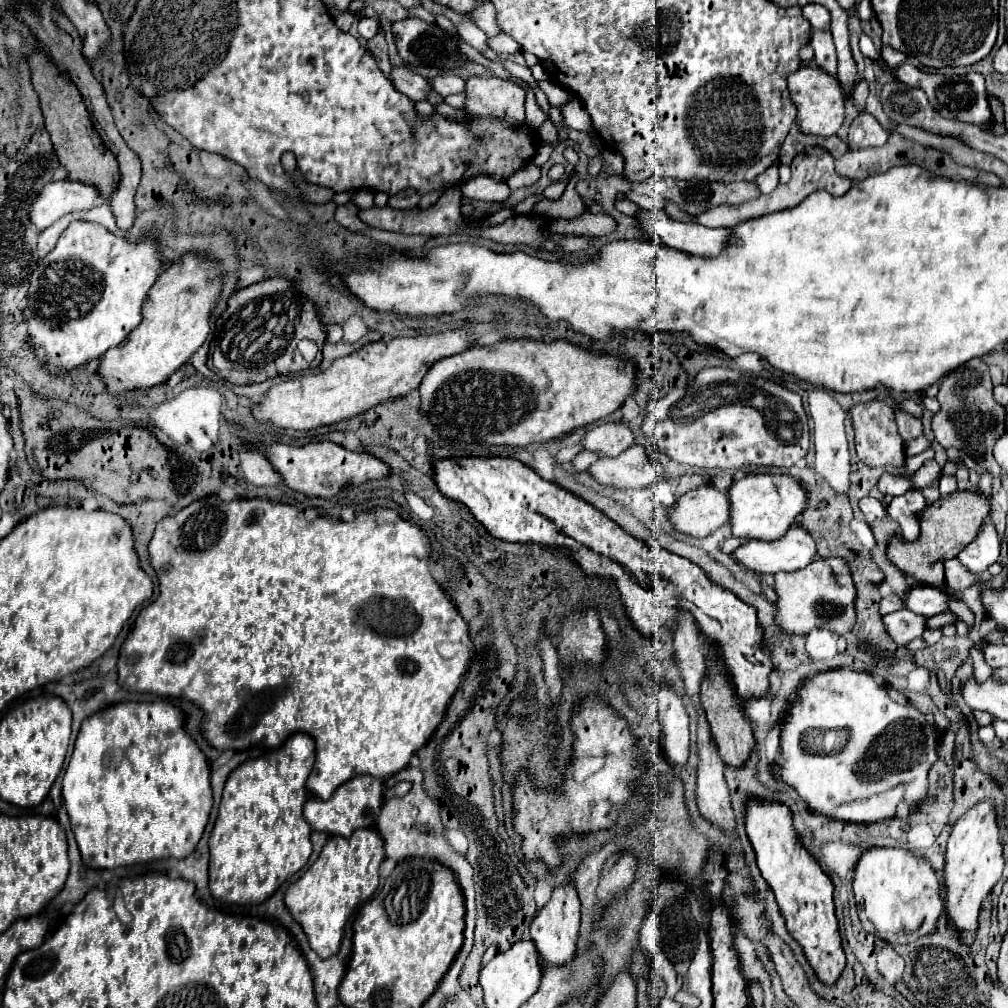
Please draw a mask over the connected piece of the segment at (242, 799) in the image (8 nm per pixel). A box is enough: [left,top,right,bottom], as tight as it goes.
[210,733,314,905]

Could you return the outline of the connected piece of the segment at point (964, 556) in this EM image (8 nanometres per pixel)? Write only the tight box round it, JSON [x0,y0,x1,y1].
[958,519,1000,573]

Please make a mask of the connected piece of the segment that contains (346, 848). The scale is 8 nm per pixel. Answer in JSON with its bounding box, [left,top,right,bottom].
[284,829,384,957]

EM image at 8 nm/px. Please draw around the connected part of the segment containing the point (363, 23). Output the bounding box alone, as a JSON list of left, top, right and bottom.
[358,17,378,39]

